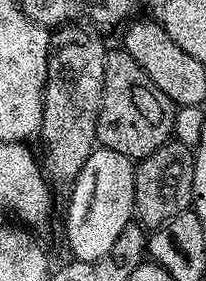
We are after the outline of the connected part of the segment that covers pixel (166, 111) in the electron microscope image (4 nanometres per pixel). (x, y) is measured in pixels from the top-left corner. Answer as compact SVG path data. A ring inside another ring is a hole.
M123 50L106 51L105 85L101 109L97 115L97 144L115 150L128 160L140 162L147 159L159 146L169 143L174 135L173 123L178 109L173 100L147 78L143 66Z

